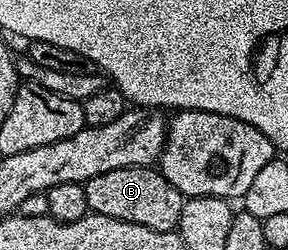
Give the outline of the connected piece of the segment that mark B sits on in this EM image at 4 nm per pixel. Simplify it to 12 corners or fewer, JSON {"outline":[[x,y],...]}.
{"outline":[[150,166],[83,183],[87,209],[174,231],[185,195]]}

